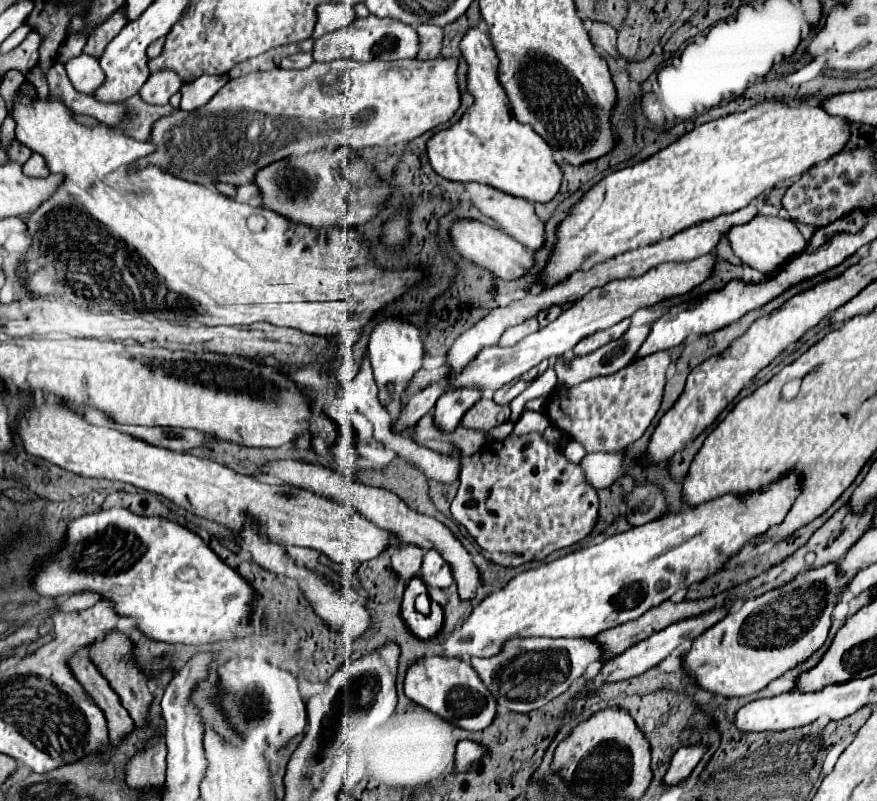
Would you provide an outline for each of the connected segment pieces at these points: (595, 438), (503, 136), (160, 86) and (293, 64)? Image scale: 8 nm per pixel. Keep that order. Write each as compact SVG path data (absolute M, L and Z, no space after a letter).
M658 351L634 359L612 375L584 379L582 383L572 387L560 385L548 395L546 415L552 425L570 435L572 441L578 441L586 449L586 453L622 451L626 445L642 437L656 411L660 409L668 365L668 351Z
M470 27L460 41L460 53L468 63L466 87L474 97L474 105L458 123L428 139L426 147L432 169L452 181L478 181L514 197L540 203L550 201L560 189L562 171L556 167L548 143L530 125L518 123L510 113L508 97L496 77L498 57L490 37L480 27Z
M172 71L168 73L160 73L160 75L152 75L144 87L140 89L140 95L146 103L152 105L168 105L168 99L182 87L180 79L176 75L172 75Z
M296 53L296 55L290 55L286 59L282 59L280 67L282 69L304 69L308 65L312 65L312 55L310 53Z

